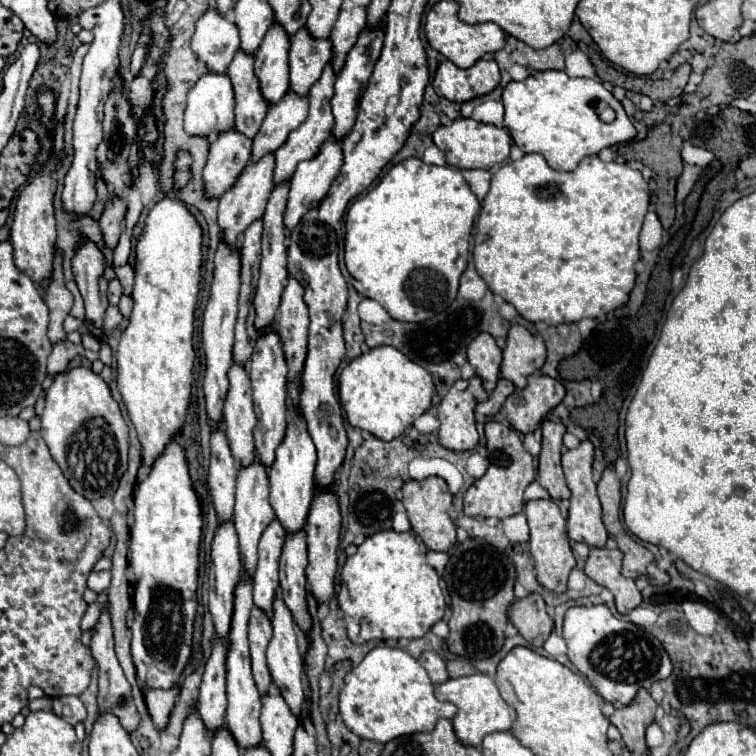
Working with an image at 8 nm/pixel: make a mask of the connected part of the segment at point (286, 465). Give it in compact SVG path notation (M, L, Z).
M290 403L288 413L290 413L290 421L286 427L286 435L276 449L276 459L268 469L268 477L270 477L270 505L274 507L276 517L282 521L282 527L288 533L294 533L304 527L314 497L316 447L312 443L312 437L308 435L308 425L304 415L300 415L300 409Z

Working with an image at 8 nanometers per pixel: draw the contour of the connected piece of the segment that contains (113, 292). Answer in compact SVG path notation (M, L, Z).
M112 279L110 285L108 285L108 303L110 303L110 305L118 305L120 297L122 297L120 281L118 281L118 279Z

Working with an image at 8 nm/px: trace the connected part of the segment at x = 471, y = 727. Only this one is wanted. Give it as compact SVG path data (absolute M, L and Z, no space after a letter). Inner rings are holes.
M476 673L476 675L468 675L468 677L458 677L458 679L448 679L446 683L440 683L436 687L436 699L438 701L454 703L458 707L458 713L452 719L454 733L456 733L456 737L462 743L472 745L472 747L480 747L482 739L488 733L510 731L510 727L512 727L512 723L516 719L516 711L498 693L496 677L490 678L488 675L484 675L484 673Z

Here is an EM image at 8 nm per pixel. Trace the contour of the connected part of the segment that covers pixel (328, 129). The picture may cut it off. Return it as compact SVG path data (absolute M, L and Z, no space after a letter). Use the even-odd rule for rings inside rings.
M328 63L328 65L324 67L324 71L322 71L322 77L312 85L312 89L310 89L310 93L308 93L310 111L308 111L306 121L304 121L298 129L294 129L294 131L288 135L286 143L284 143L280 149L276 149L276 169L274 169L274 183L276 183L276 185L282 183L282 181L286 181L286 179L290 179L290 177L294 175L294 171L296 171L296 165L298 165L300 161L312 159L312 157L318 153L320 145L332 135L334 115L332 115L330 99L332 99L332 95L334 95L334 81L336 81L336 73L334 73L332 63Z

